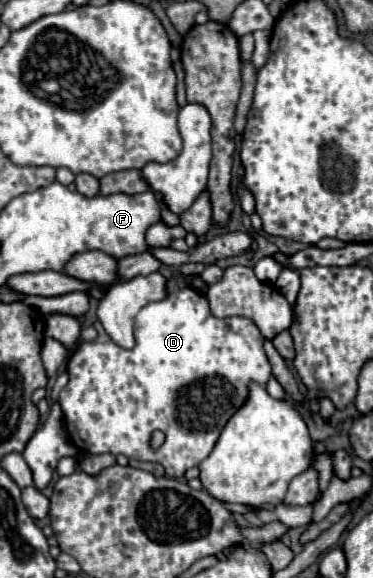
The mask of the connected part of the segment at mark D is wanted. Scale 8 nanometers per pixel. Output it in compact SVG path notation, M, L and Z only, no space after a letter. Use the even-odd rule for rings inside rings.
M180 288L172 294L168 294L168 298L160 300L160 302L152 302L148 306L142 308L140 316L138 316L138 326L136 326L136 346L132 350L126 350L126 348L120 348L116 342L112 342L112 338L106 334L106 330L102 328L100 322L94 322L94 328L98 332L98 338L94 342L82 342L78 346L78 350L72 354L72 358L68 360L68 384L66 388L60 392L60 406L62 406L62 412L64 412L64 422L66 422L66 428L68 428L68 434L70 434L70 440L72 444L76 444L78 450L86 450L86 452L92 452L92 454L104 454L104 452L110 452L114 456L118 454L124 454L128 458L136 458L136 460L148 460L148 462L158 462L164 466L166 470L166 476L170 478L180 478L184 476L184 472L190 468L190 466L198 466L216 446L216 440L222 432L222 428L226 426L226 422L244 406L244 402L248 400L248 392L250 392L250 384L256 382L256 384L266 384L270 380L270 362L266 358L266 352L264 352L264 346L262 346L262 334L260 330L254 326L252 320L248 318L240 318L240 316L230 316L230 318L214 318L210 314L210 308L208 308L208 300L194 288ZM154 430L162 430L166 434L166 440L164 444L156 450L150 446L150 440L152 440L152 432Z

